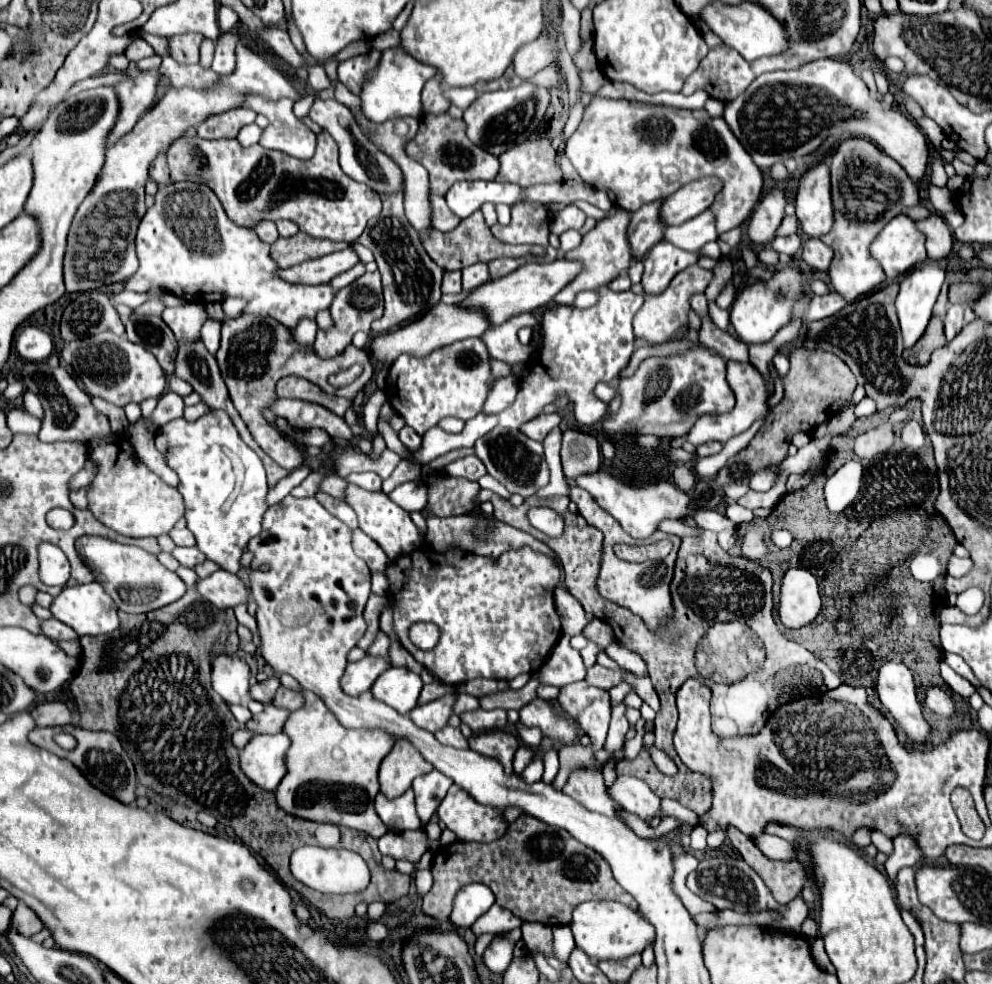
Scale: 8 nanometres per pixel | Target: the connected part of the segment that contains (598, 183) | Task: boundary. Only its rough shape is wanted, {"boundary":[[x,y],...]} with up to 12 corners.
{"boundary":[[592,95],[564,151],[632,213],[702,175],[742,225],[762,171],[704,109]]}

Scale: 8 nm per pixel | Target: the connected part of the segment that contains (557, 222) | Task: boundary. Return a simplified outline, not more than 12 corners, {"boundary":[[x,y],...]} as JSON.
{"boundary":[[568,205],[554,215],[554,233],[580,229],[586,215]]}

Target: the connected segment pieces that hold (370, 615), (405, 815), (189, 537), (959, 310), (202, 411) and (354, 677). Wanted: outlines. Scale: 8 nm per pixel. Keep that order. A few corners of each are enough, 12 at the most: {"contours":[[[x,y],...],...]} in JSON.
{"contours":[[[373,593],[363,612],[367,629],[357,644],[367,651],[387,598]],[[414,791],[396,799],[378,793],[378,817],[392,831],[420,829]],[[172,529],[168,535],[176,545],[194,547],[188,529]],[[950,305],[944,325],[952,341],[964,327],[964,307]],[[198,403],[184,409],[186,421],[196,421],[210,413],[208,405]],[[366,655],[348,663],[342,689],[350,695],[370,691],[390,667],[384,657]]]}

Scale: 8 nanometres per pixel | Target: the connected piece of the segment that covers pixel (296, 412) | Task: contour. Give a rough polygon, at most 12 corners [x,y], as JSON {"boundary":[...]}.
{"boundary":[[278,399],[272,411],[294,431],[324,429],[354,441],[348,423],[320,405]]}

